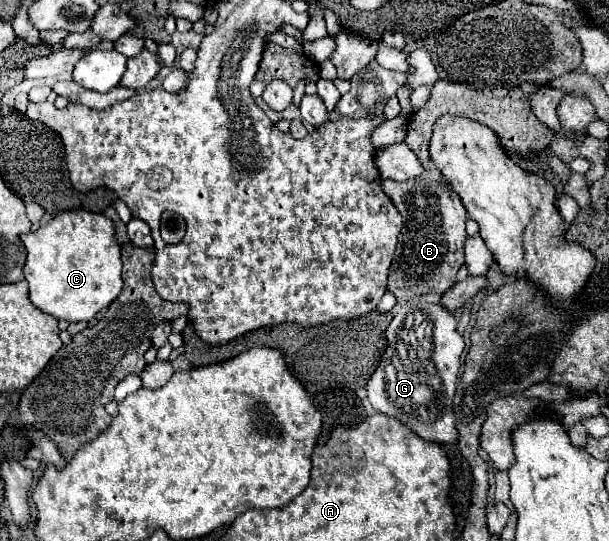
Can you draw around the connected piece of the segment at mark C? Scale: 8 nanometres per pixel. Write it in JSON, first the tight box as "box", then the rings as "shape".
{"box":[21,210,121,322],"shape":[[[87,210],[59,212],[55,218],[51,218],[49,224],[35,232],[23,234],[21,240],[27,248],[27,262],[23,270],[25,280],[29,282],[29,298],[45,314],[67,322],[89,322],[101,308],[109,306],[121,294],[121,246],[115,240],[115,224],[107,216]]]}

